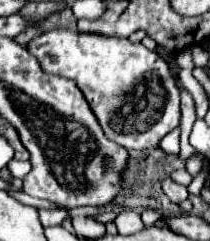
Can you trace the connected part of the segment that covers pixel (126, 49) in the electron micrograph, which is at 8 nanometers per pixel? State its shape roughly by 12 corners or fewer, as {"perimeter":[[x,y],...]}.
{"perimeter":[[57,28],[27,50],[77,82],[105,136],[157,148],[181,114],[141,42]]}

